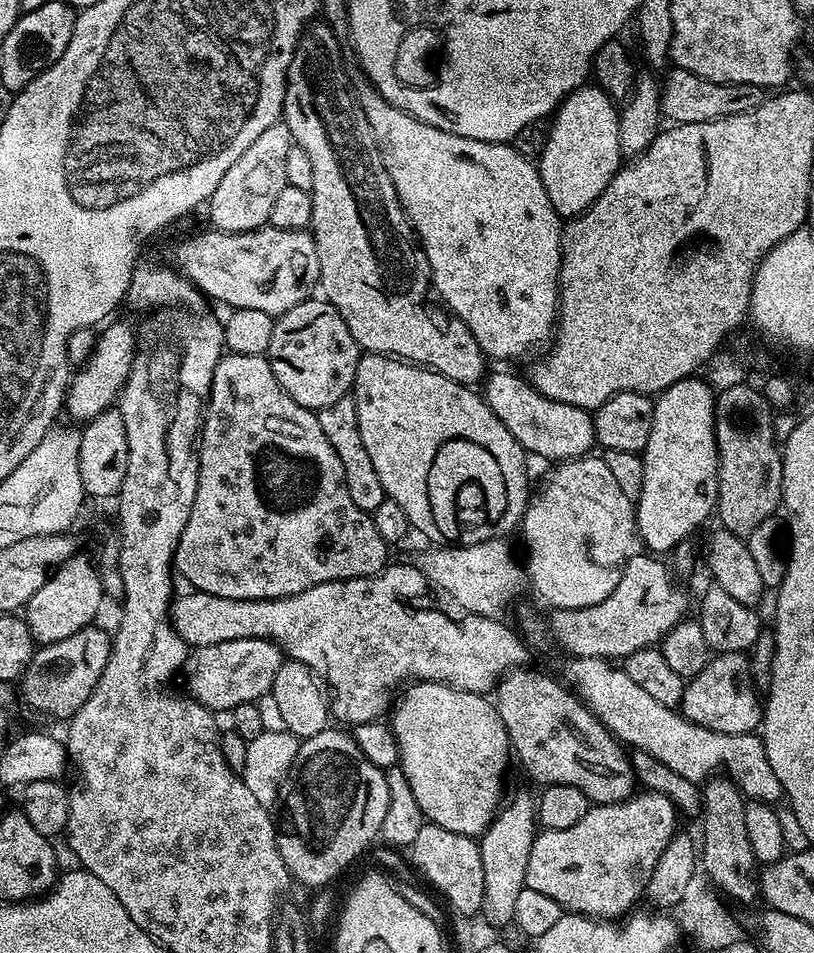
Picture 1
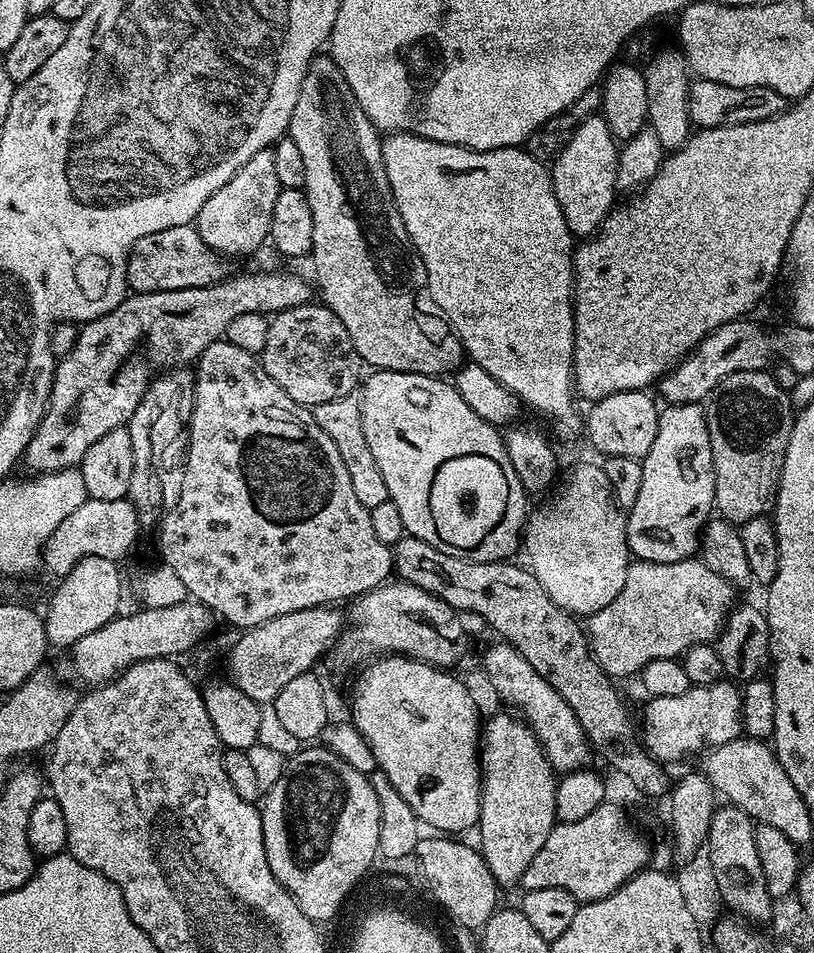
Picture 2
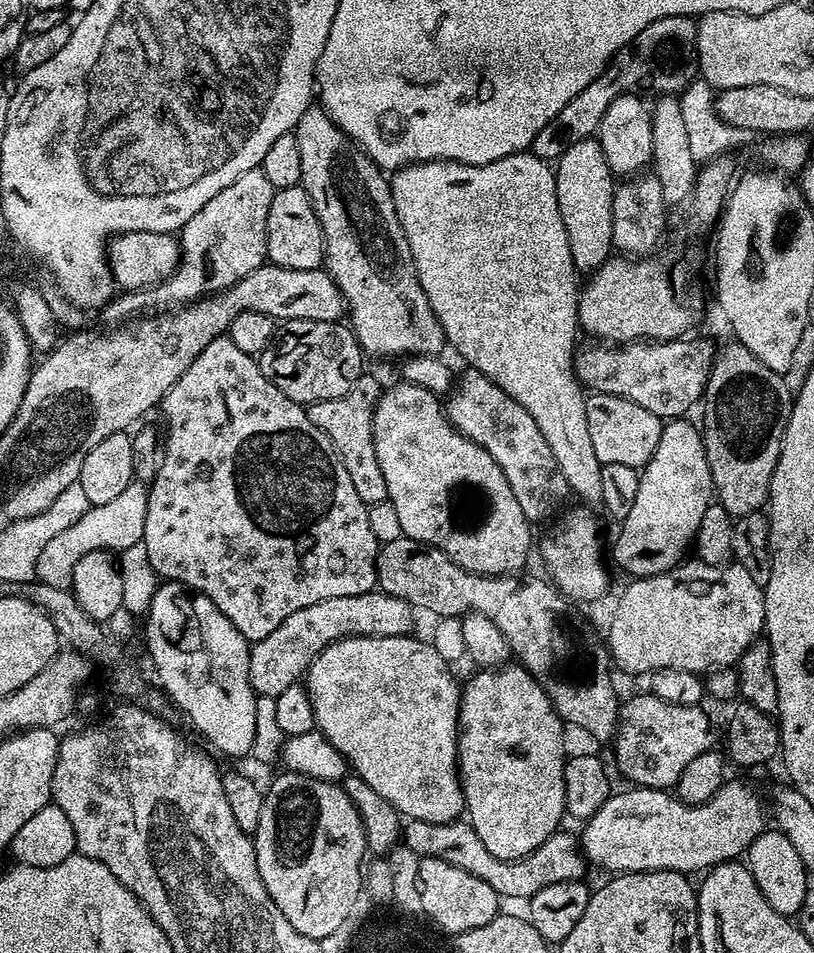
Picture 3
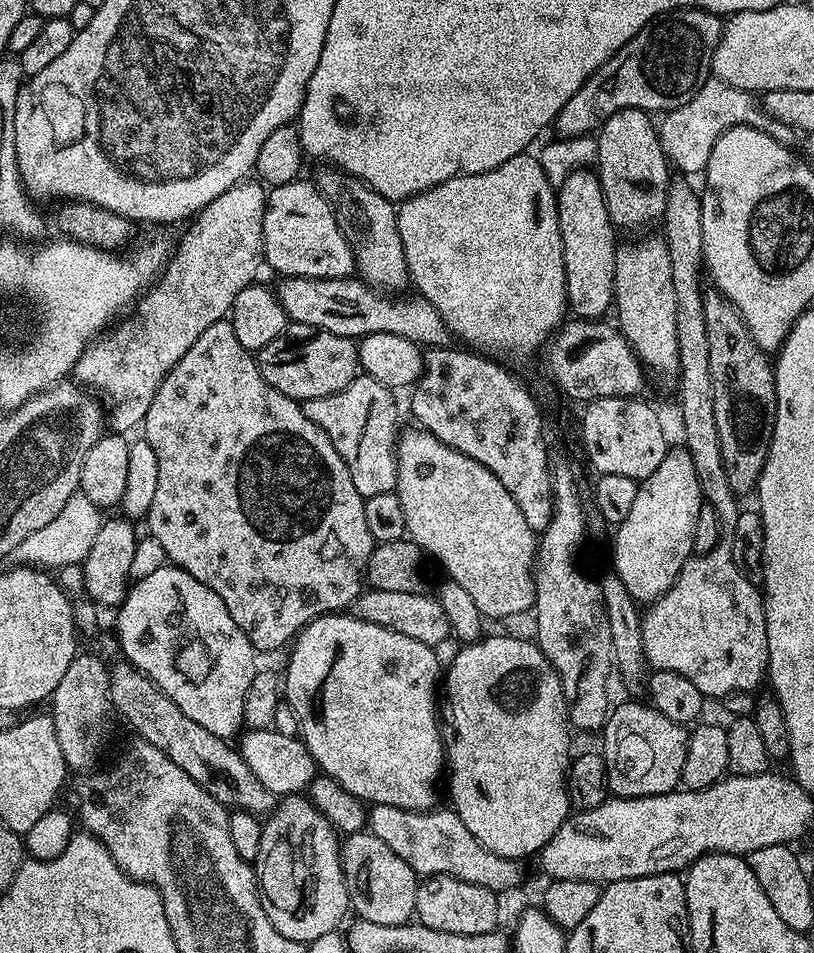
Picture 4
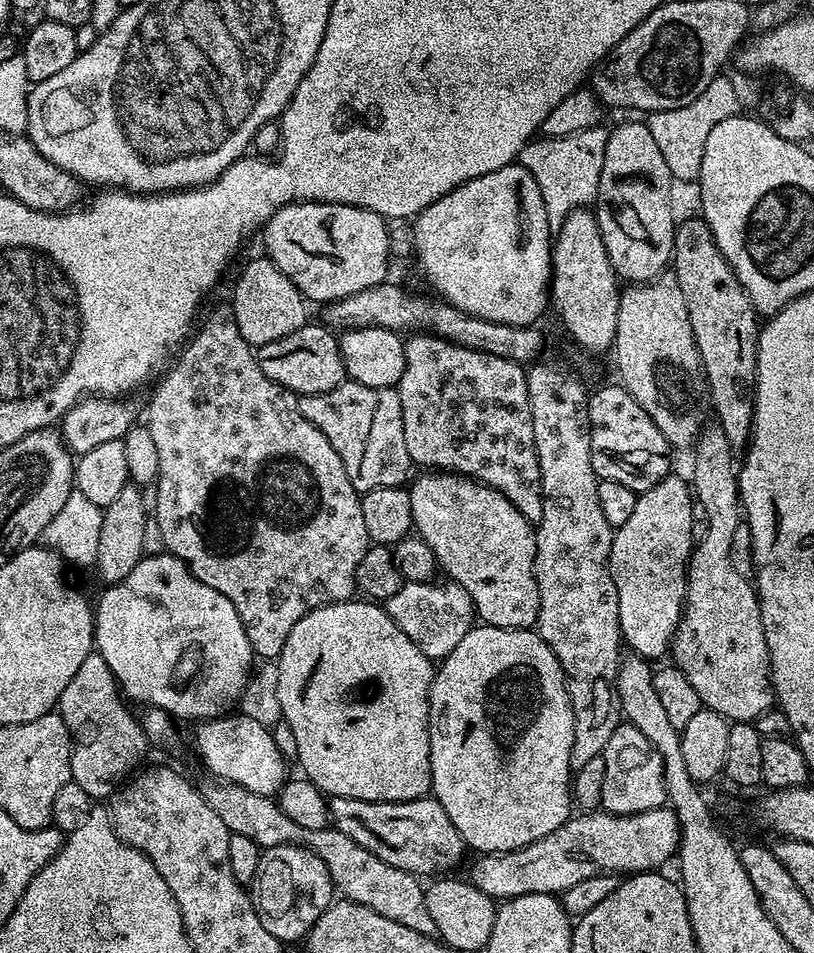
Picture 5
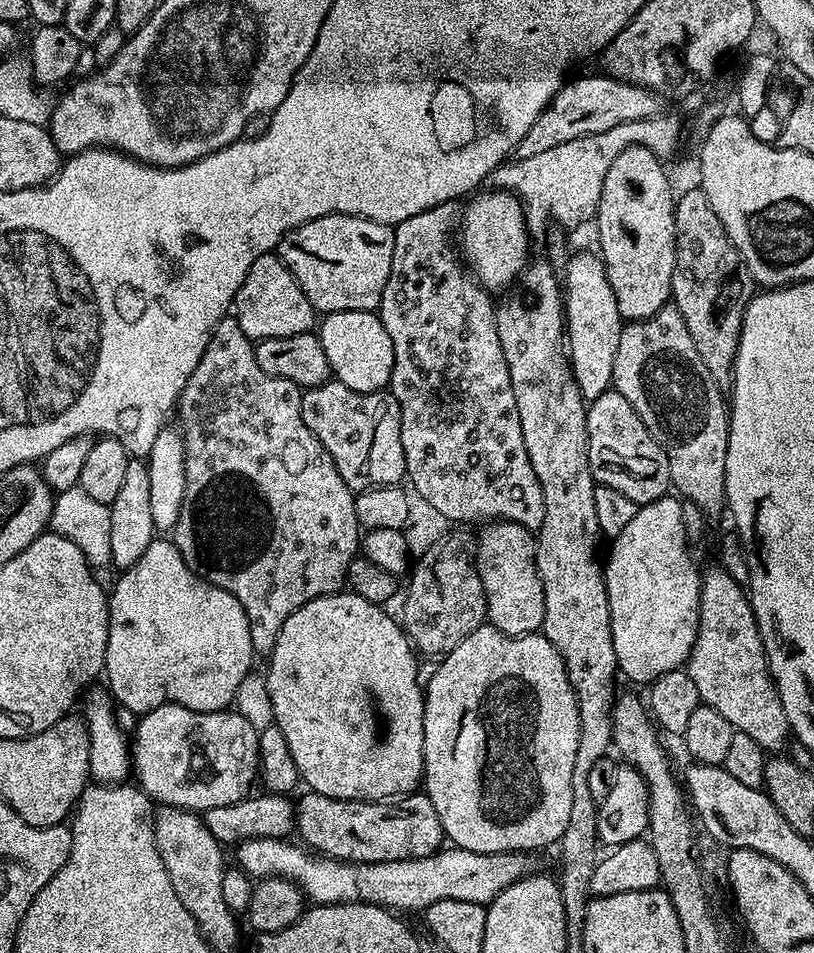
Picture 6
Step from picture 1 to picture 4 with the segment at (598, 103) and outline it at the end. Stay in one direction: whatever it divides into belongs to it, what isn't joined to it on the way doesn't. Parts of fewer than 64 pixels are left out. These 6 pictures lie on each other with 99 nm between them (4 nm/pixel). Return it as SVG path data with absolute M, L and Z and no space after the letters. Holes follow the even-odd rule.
M577 170L565 178L556 192L558 222L562 230L562 258L566 266L566 294L573 317L599 320L614 304L614 262L618 229L606 210L600 177L592 170Z

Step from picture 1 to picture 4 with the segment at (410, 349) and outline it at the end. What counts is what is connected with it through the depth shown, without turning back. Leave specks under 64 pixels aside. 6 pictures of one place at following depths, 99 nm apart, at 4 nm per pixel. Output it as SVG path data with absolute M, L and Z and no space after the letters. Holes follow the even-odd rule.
M331 166L323 170L325 172L320 177L315 177L314 183L328 200L332 211L336 213L338 226L352 245L359 279L385 294L396 294L407 289L410 277L402 250L402 238L396 225L397 205L382 194L378 194L370 185L364 184L346 172Z

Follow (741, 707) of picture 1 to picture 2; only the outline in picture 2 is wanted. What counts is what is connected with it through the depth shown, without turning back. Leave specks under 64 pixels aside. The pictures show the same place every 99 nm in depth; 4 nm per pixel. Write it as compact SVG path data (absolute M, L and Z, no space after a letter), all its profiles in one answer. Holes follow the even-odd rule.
M723 678L714 684L695 685L688 688L686 694L682 694L678 698L651 697L647 701L649 704L644 708L644 732L642 728L644 747L656 760L667 762L667 760L682 759L684 752L700 754L709 748L716 748L719 744L737 739L742 732L740 727L740 694L741 689L735 683Z

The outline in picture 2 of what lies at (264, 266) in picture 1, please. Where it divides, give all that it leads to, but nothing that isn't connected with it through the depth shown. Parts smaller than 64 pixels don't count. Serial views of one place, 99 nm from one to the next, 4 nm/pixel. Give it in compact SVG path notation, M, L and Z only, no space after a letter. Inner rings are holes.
M192 224L170 226L146 238L138 238L128 255L126 278L132 292L165 292L166 290L186 290L205 288L225 279L229 275L225 257L215 252L198 234Z

